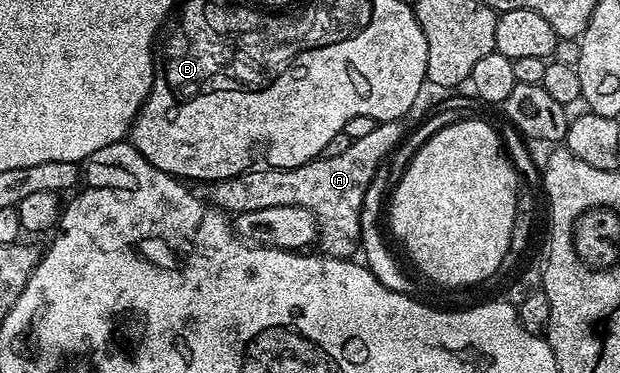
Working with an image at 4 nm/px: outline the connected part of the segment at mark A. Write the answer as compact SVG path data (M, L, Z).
M402 122L376 123L373 133L365 137L357 137L351 140L349 149L337 157L325 157L311 159L300 167L281 167L278 169L252 169L241 173L232 179L220 179L212 182L209 199L214 206L224 213L238 213L240 211L252 211L253 209L265 209L277 205L299 205L310 207L315 220L319 222L319 238L317 240L322 254L332 255L334 259L351 259L360 250L361 221L359 214L363 208L363 198L369 188L376 182L375 170L383 158L390 156L398 148L405 138L405 127Z

